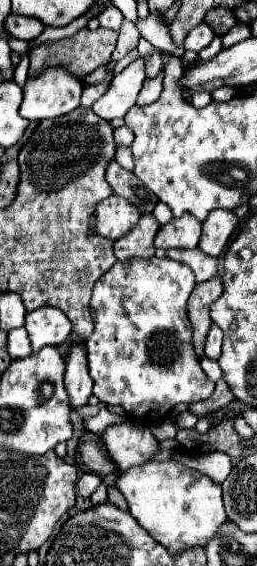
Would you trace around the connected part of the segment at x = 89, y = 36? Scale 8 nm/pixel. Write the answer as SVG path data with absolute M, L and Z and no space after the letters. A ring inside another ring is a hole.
M88 27L80 29L76 35L68 37L68 39L60 39L60 41L46 41L44 45L36 47L30 51L30 69L28 75L36 77L40 75L44 69L50 67L64 67L66 71L70 71L76 79L84 79L84 75L90 75L94 69L98 69L100 65L108 65L112 51L116 49L116 41L118 41L118 31L114 29L104 29L98 27L96 31L90 31Z

